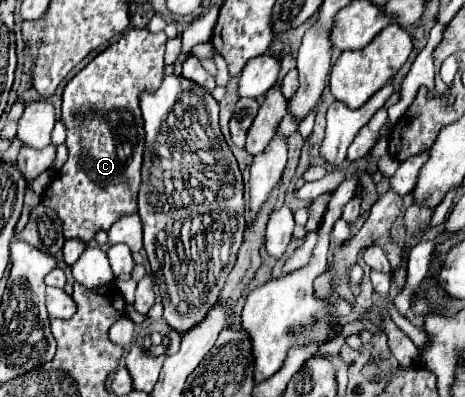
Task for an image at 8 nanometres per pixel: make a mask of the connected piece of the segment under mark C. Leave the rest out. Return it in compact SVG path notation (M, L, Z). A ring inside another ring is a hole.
M129 29L117 43L101 51L87 67L83 67L63 91L61 119L67 125L69 159L55 175L55 181L45 189L43 203L51 207L63 221L65 239L79 237L89 243L99 229L109 229L119 217L137 213L137 193L141 187L141 163L145 147L143 117L139 109L139 93L159 87L163 79L163 53L167 35L163 31L151 33L147 29Z

